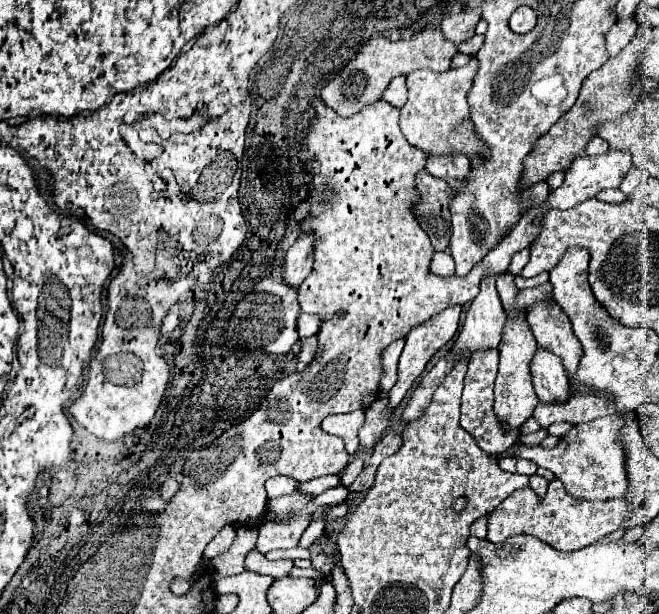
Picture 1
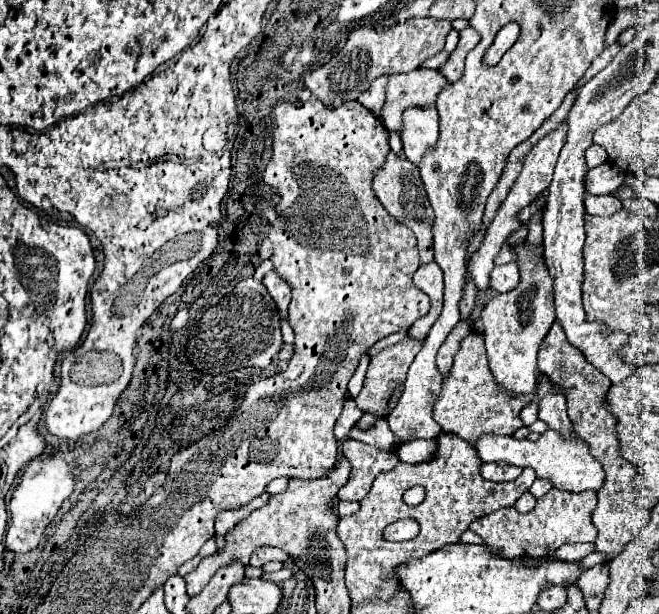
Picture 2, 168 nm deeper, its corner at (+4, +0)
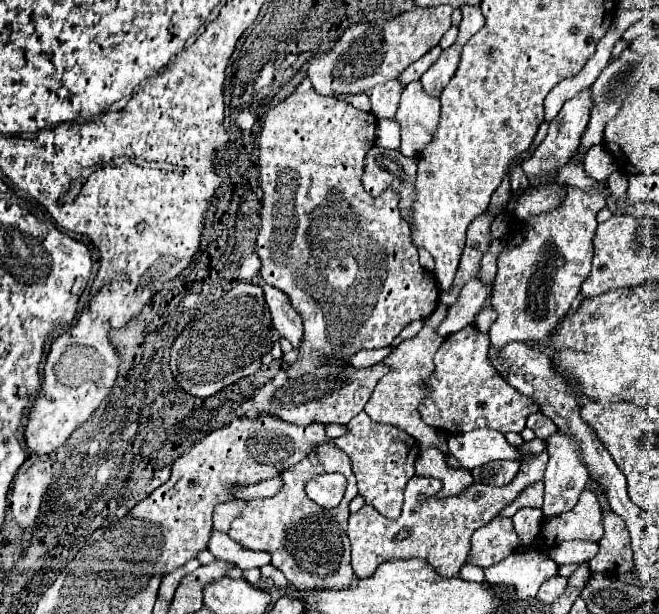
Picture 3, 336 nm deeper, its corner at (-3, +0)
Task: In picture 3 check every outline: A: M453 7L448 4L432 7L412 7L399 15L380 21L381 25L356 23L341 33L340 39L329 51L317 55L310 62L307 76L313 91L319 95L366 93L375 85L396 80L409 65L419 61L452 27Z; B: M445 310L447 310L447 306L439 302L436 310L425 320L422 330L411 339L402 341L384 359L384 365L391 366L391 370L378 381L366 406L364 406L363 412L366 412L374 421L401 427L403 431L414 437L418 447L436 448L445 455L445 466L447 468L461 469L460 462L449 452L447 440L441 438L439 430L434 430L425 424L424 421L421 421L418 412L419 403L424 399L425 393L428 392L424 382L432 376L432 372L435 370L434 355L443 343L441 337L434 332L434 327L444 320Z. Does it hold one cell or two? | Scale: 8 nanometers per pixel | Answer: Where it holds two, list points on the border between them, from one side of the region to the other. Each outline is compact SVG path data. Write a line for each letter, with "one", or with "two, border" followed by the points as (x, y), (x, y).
A: one
B: one

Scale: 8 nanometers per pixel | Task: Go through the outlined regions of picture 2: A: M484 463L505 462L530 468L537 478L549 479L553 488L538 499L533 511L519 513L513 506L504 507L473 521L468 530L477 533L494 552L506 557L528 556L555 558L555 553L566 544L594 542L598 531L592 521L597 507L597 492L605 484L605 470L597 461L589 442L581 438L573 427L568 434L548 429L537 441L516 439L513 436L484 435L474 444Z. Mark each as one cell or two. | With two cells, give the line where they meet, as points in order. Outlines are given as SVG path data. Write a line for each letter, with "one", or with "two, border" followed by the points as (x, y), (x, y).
A: two, border (553, 487), (557, 486), (576, 492), (591, 489), (596, 492)

